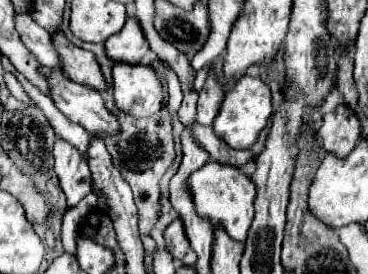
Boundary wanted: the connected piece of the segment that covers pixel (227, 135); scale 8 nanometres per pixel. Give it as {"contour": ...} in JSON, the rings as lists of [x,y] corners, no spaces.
{"contour":[[[243,75],[225,93],[219,115],[213,121],[213,131],[217,137],[221,137],[233,149],[249,149],[257,141],[269,115],[271,115],[271,91],[269,91],[269,87],[261,79]]]}

